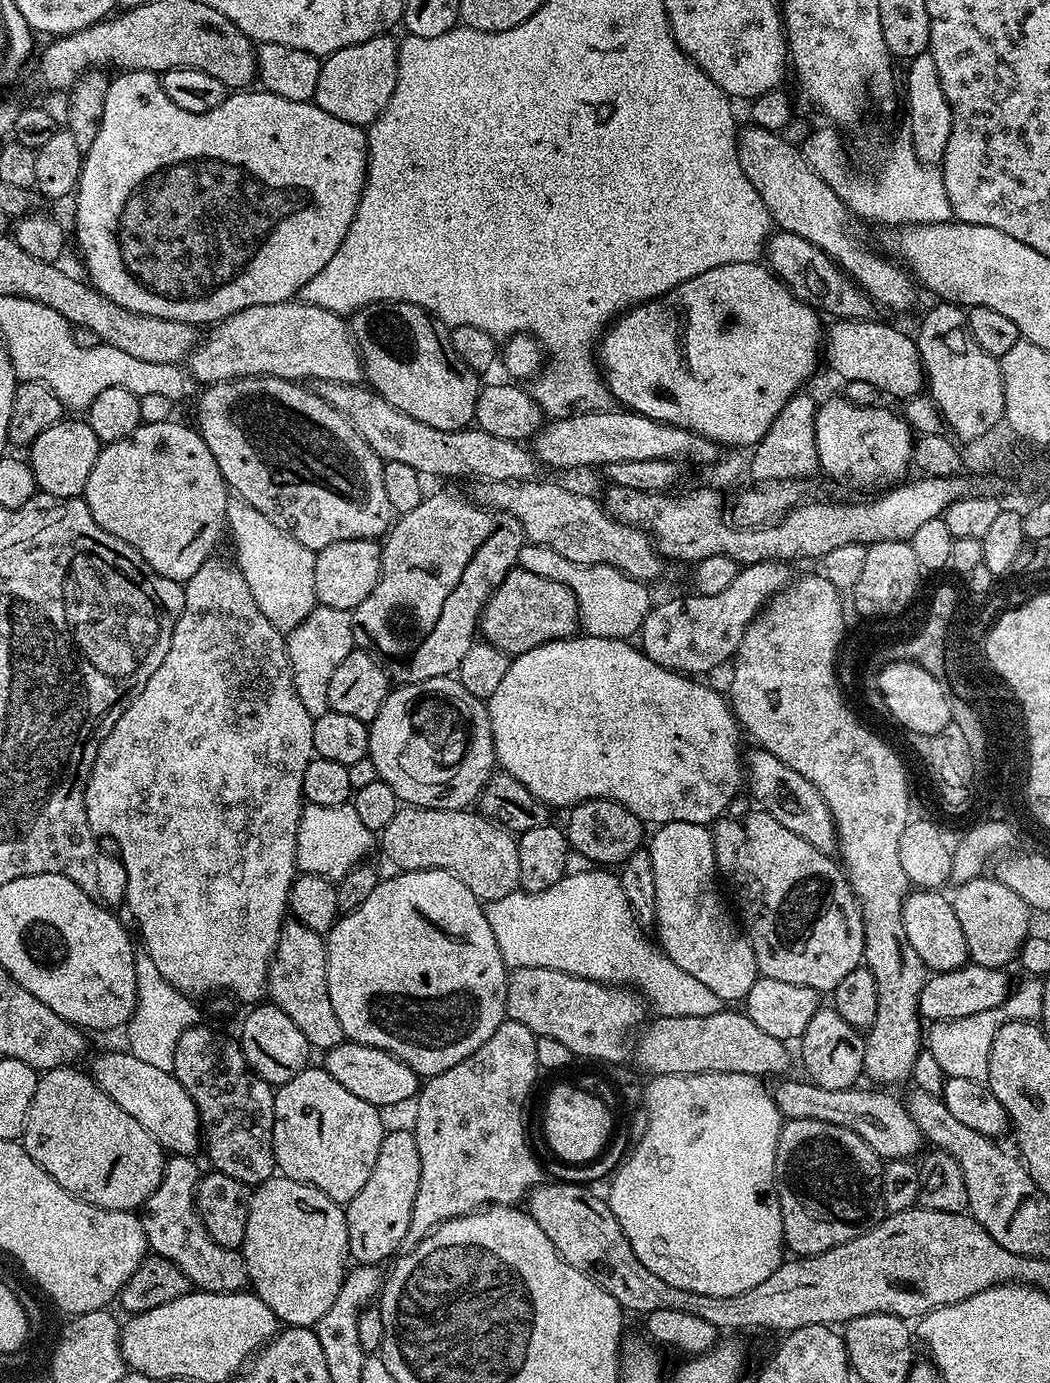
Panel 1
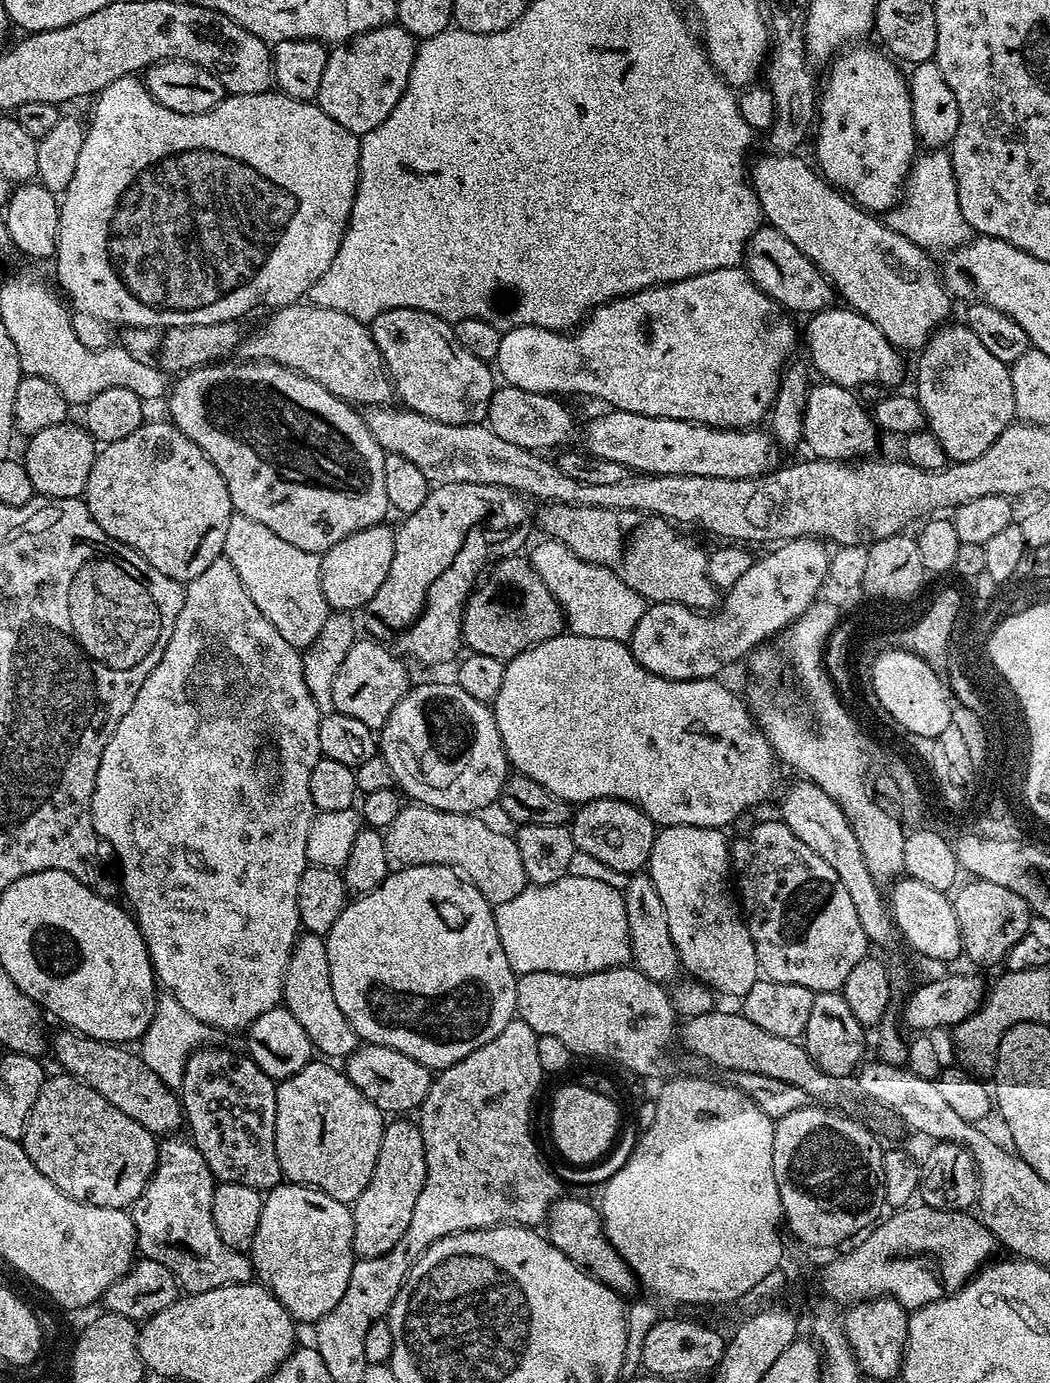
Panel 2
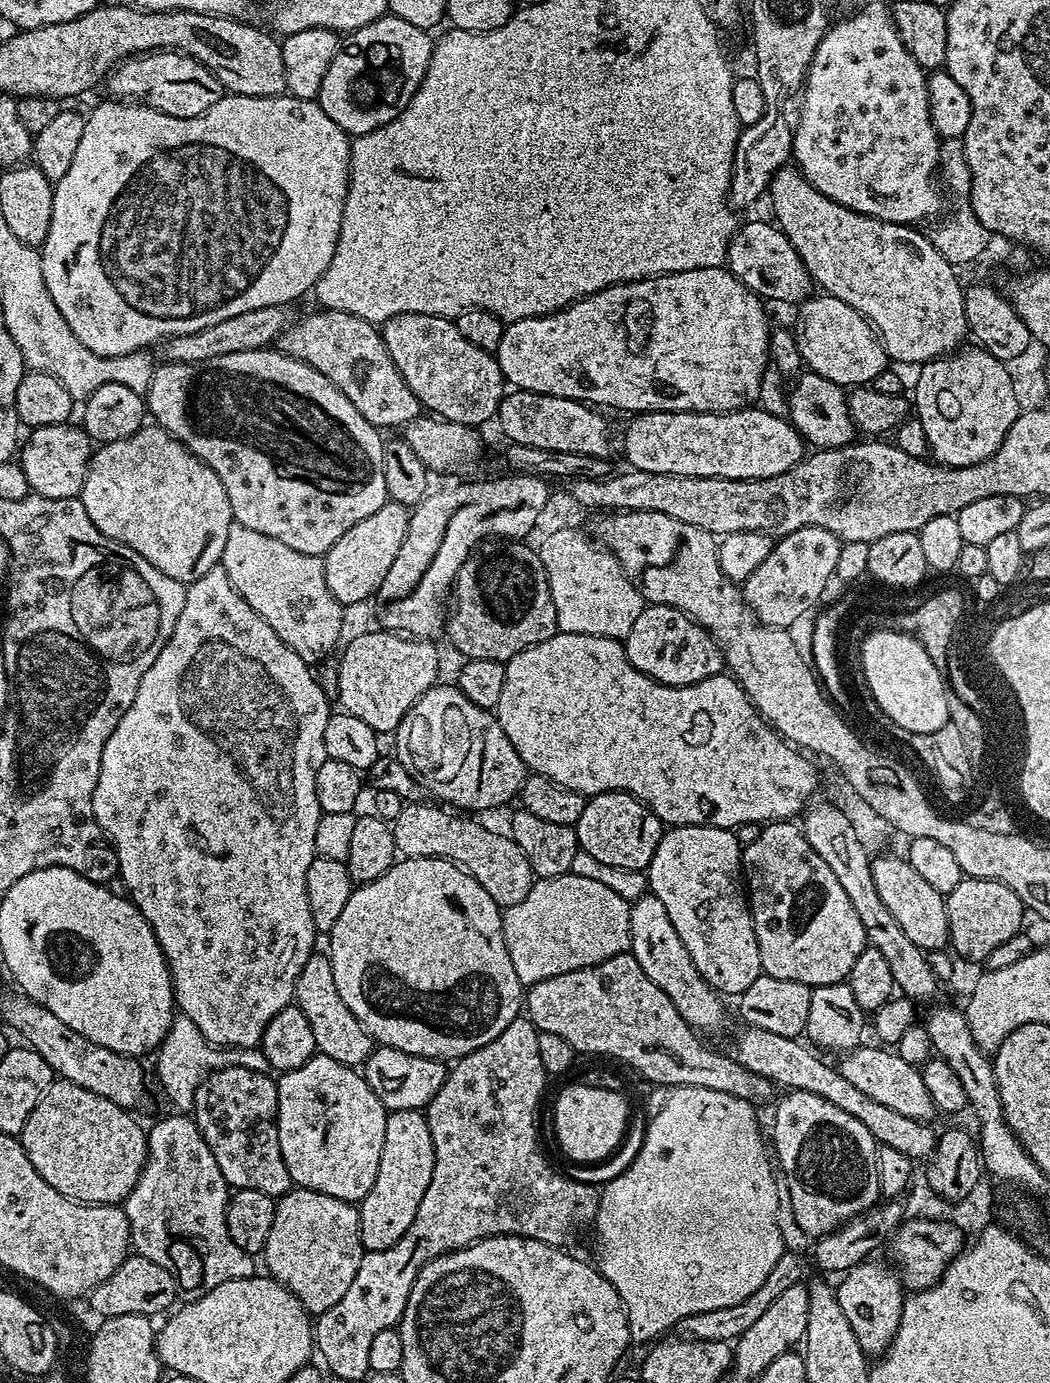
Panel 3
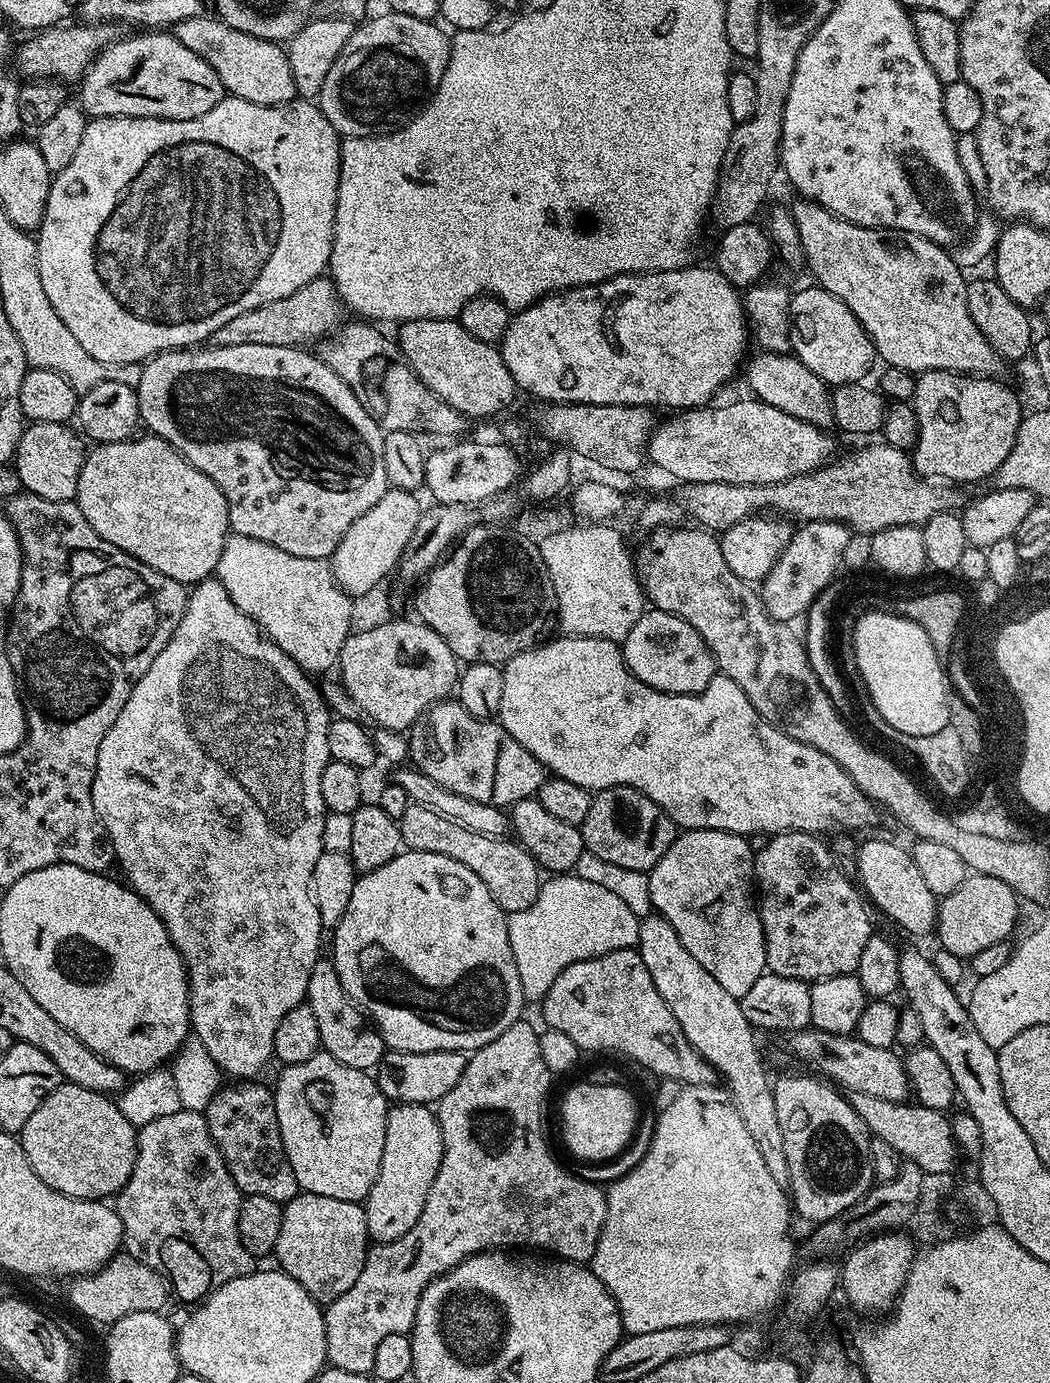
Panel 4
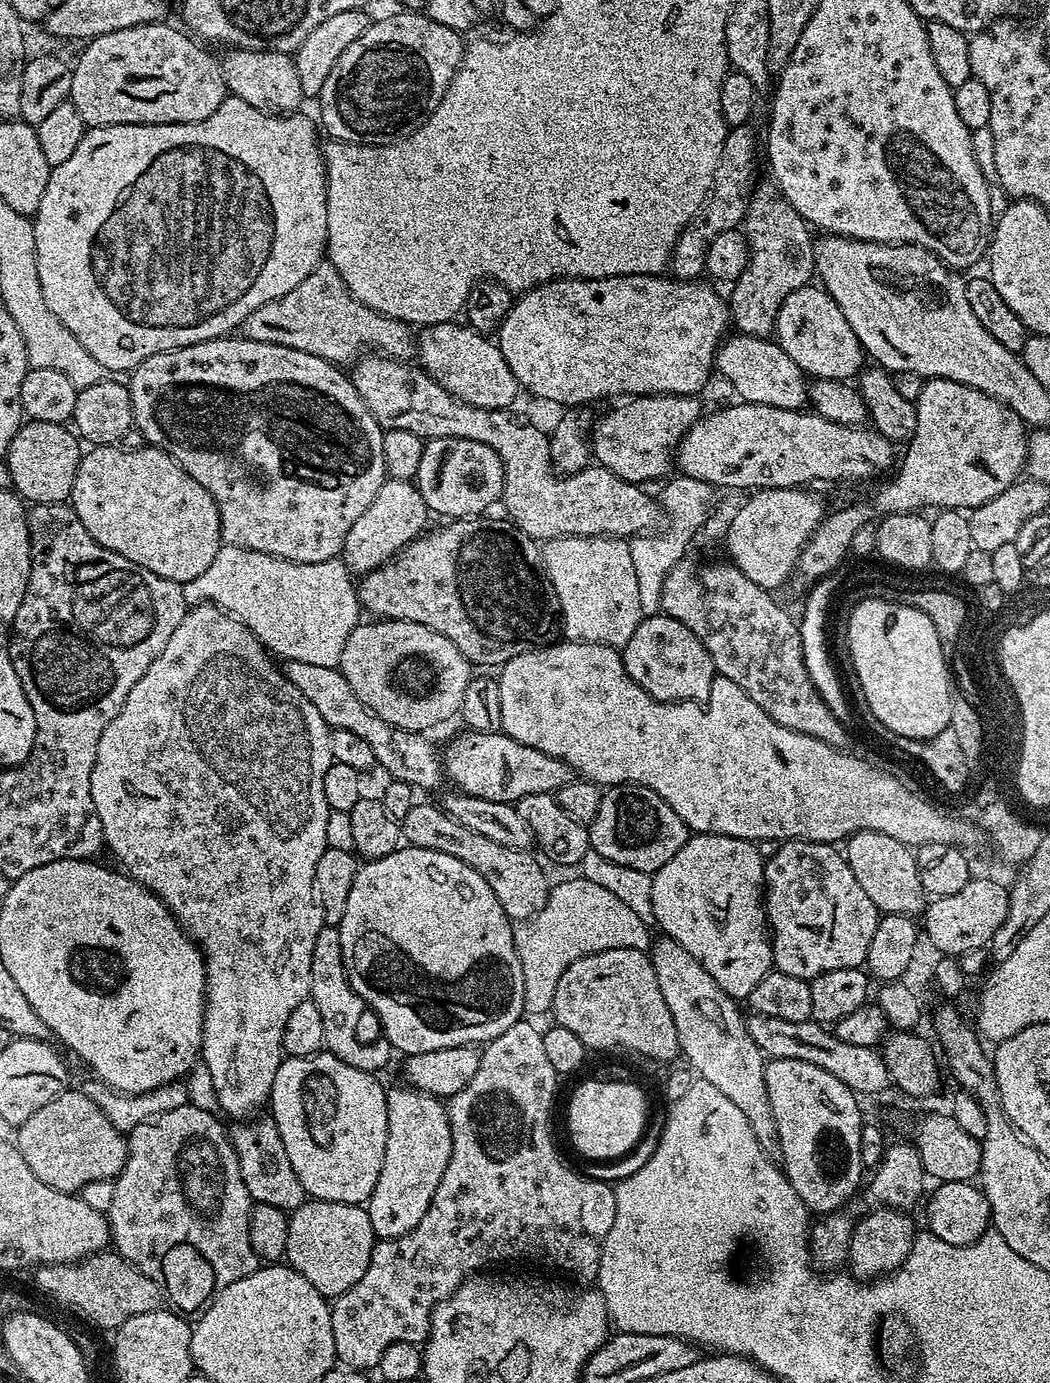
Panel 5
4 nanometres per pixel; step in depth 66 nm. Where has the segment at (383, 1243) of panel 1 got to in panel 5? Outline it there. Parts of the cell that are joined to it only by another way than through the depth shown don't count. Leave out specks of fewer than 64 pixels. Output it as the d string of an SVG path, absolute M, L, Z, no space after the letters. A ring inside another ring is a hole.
M411 1086L403 1087L387 1089L386 1154L382 1158L382 1174L378 1174L378 1182L366 1201L370 1226L374 1226L374 1234L382 1240L406 1234L422 1222L422 1214L426 1214L452 1157L452 1135L445 1101Z

